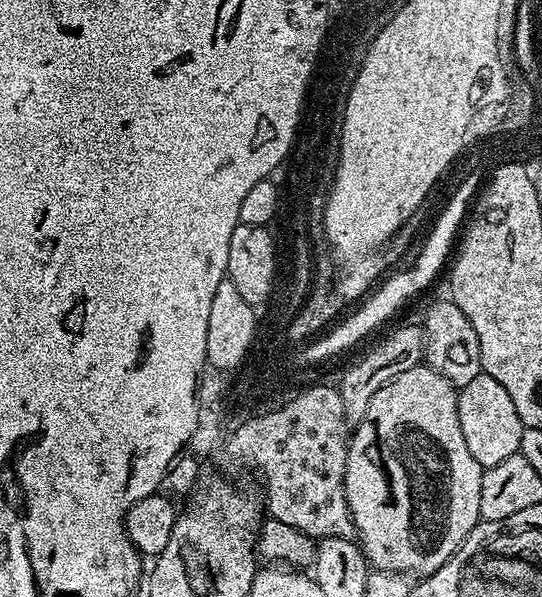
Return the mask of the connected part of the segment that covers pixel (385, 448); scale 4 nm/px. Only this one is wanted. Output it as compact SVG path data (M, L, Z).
M427 366L411 368L398 374L390 382L386 382L386 386L377 390L374 398L370 398L370 406L366 406L366 414L355 425L356 433L353 436L351 433L344 475L346 502L350 506L350 514L356 527L355 535L358 537L360 547L364 550L364 557L377 572L402 572L409 578L423 578L434 574L434 570L441 568L460 549L470 530L474 530L474 526L481 521L484 467L474 459L474 454L470 454L470 449L466 446L466 438L462 438L462 426L458 426L457 391L450 381L442 378L442 374L438 374L438 370Z

